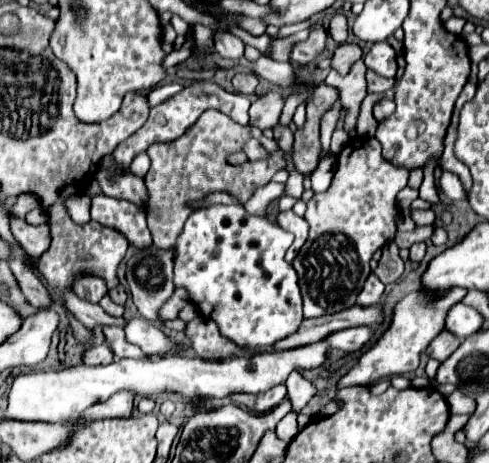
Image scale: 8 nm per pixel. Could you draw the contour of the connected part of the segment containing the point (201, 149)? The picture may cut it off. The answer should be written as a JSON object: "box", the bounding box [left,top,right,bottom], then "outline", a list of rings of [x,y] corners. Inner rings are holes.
{"box":[145,109,287,249],"outline":[[[213,109],[203,113],[201,119],[175,141],[155,143],[147,149],[147,155],[151,157],[151,169],[145,175],[145,185],[149,191],[147,223],[157,249],[175,249],[177,237],[183,231],[183,223],[193,213],[189,203],[201,201],[209,193],[229,193],[243,205],[257,187],[263,187],[271,181],[277,169],[287,170],[281,149],[271,153],[269,161],[248,160],[238,165],[229,163],[227,157],[243,151],[243,145],[249,139],[249,125],[239,125],[221,111]]]}

